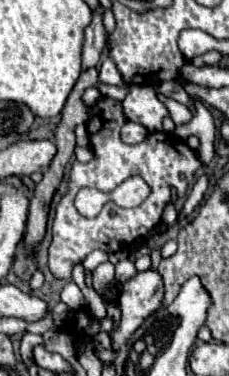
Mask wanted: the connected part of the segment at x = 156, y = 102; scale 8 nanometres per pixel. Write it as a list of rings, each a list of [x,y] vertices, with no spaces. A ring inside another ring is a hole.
[[[128,85],[130,93],[122,101],[128,121],[142,123],[148,131],[162,131],[162,119],[168,117],[166,105],[156,97],[152,85]]]

